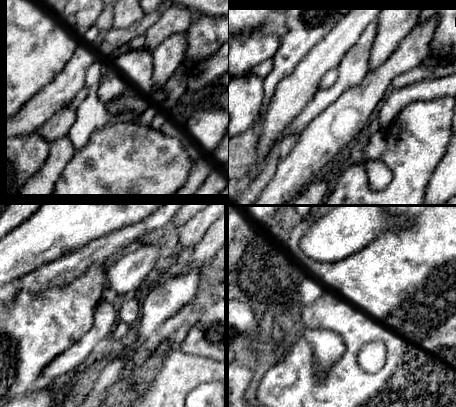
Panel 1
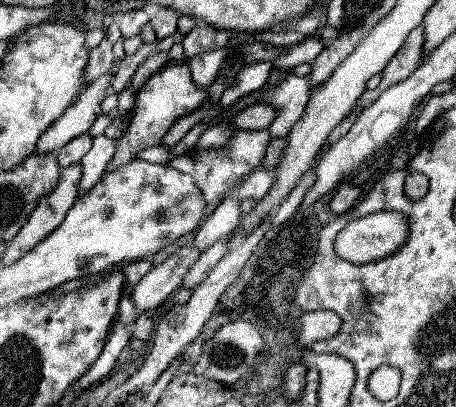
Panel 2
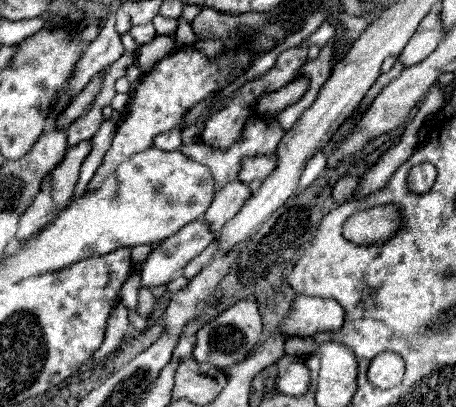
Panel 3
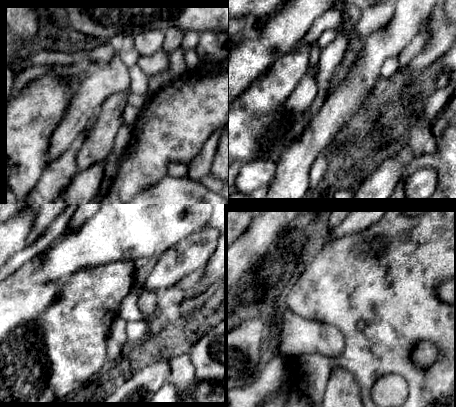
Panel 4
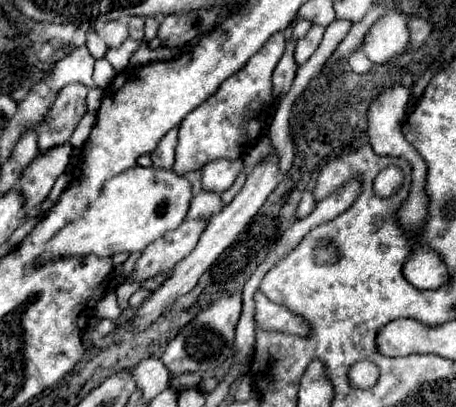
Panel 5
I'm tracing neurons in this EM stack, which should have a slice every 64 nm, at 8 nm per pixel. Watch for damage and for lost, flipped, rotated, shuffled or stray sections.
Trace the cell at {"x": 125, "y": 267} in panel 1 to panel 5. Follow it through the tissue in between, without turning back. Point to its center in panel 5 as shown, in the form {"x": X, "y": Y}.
{"x": 161, "y": 259}

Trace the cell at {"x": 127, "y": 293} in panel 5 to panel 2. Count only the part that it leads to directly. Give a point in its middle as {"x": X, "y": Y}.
{"x": 143, "y": 326}

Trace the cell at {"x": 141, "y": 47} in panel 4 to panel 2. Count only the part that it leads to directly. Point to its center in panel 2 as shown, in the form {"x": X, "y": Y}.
{"x": 131, "y": 22}

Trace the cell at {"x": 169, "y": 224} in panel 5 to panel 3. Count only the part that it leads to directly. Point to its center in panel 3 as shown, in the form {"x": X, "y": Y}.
{"x": 154, "y": 194}

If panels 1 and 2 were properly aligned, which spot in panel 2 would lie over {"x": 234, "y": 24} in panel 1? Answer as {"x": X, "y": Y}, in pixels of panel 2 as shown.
{"x": 275, "y": 25}

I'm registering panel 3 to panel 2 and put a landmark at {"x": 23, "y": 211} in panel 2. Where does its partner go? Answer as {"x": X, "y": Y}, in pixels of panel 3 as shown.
{"x": 30, "y": 192}

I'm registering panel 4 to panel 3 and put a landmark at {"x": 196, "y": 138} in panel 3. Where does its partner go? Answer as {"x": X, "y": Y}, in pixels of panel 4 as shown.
{"x": 205, "y": 163}

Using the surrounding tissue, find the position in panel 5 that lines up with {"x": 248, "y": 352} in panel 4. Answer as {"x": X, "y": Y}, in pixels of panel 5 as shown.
{"x": 223, "y": 336}

